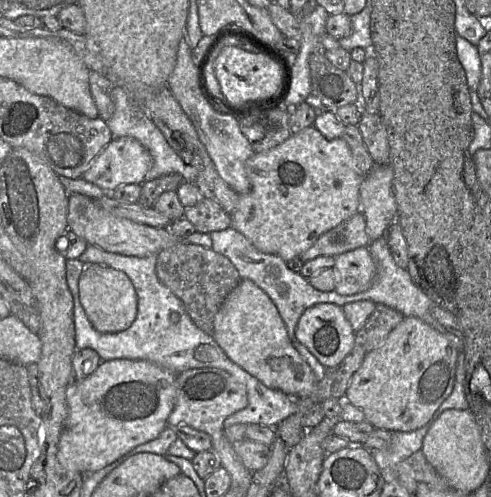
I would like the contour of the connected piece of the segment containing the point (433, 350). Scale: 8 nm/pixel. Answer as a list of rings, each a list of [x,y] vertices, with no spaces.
[[[404,317],[385,341],[369,352],[354,372],[345,393],[349,403],[363,411],[365,421],[374,428],[410,432],[424,426],[441,403],[451,394],[459,351],[438,330],[416,317]]]

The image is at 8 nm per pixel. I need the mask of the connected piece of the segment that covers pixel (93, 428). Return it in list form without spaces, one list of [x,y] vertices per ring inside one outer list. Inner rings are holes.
[[[114,359],[103,361],[90,376],[83,380],[75,381],[67,391],[68,416],[60,435],[58,445],[58,459],[68,470],[79,472],[83,475],[96,472],[113,463],[135,447],[156,439],[168,426],[168,417],[176,403],[176,377],[177,374],[147,360]]]

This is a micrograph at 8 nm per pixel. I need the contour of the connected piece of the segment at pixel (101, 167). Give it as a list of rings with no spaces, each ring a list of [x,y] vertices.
[[[114,138],[96,157],[83,179],[111,194],[123,185],[142,185],[151,161],[148,150],[135,138]]]

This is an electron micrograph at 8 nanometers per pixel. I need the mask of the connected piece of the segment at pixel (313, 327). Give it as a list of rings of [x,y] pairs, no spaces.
[[[320,303],[306,309],[301,316],[297,328],[296,339],[303,344],[315,358],[326,368],[340,364],[354,346],[356,332],[347,320],[343,307]]]

